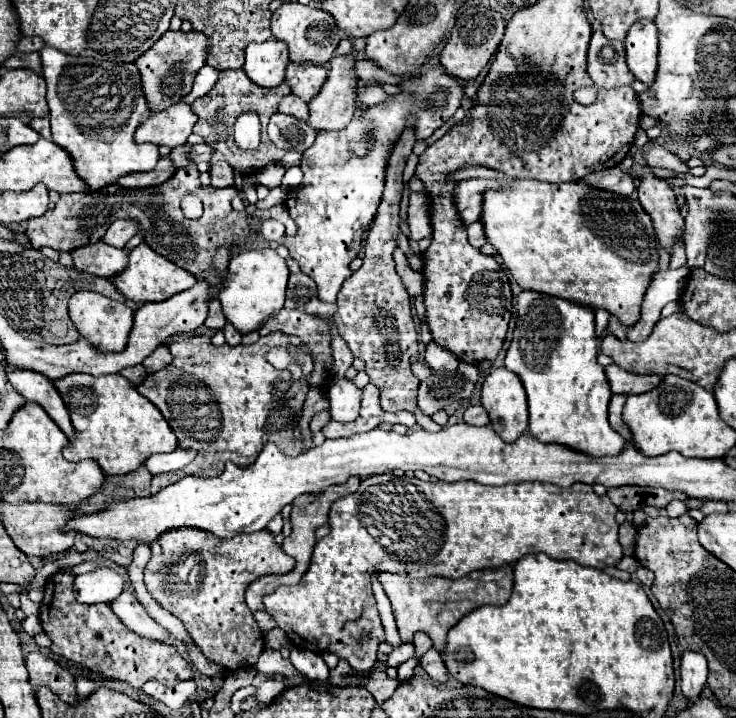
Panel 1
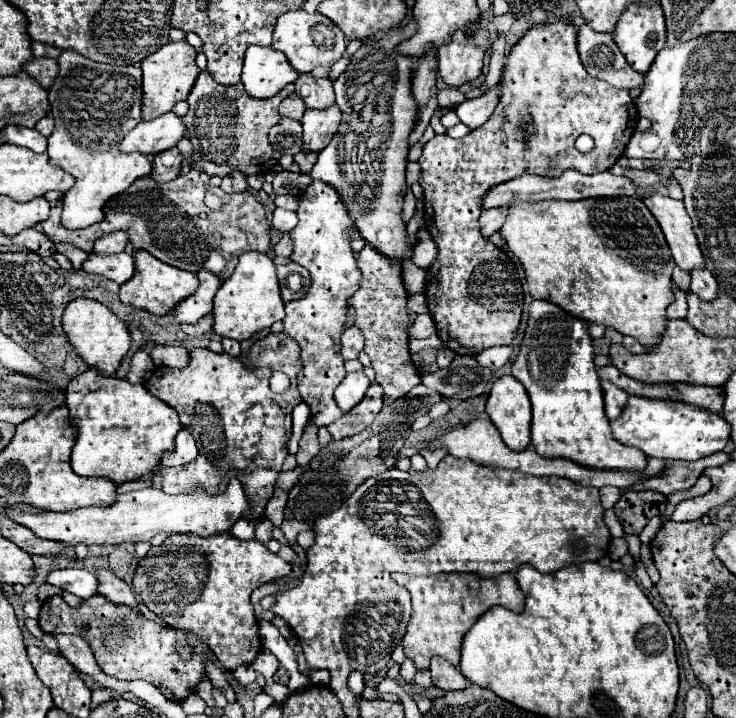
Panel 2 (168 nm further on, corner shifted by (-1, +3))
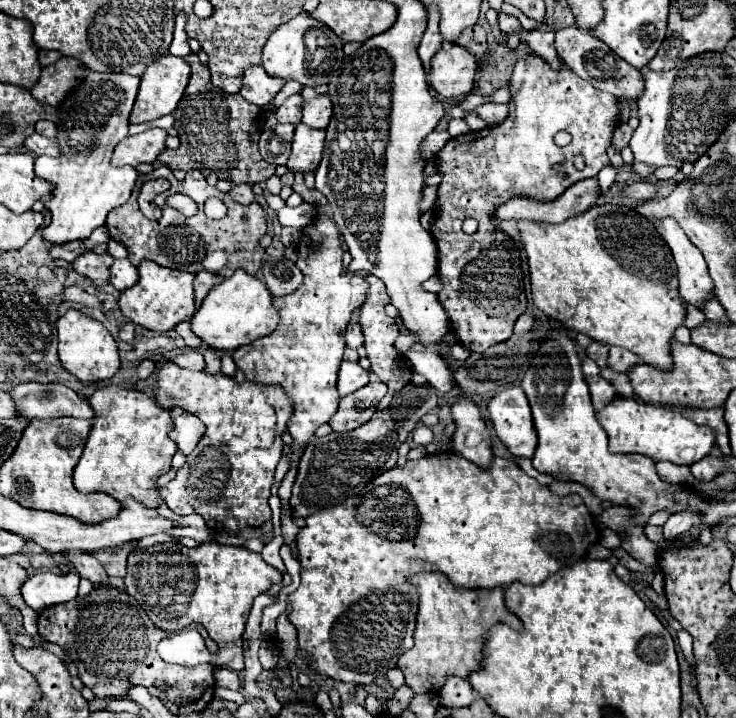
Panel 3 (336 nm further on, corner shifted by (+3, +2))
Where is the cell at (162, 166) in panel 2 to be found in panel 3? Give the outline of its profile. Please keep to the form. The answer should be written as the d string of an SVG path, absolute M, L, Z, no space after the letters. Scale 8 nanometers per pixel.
M197 55L183 57L191 65L189 85L173 111L175 129L179 131L181 145L179 149L165 149L159 155L167 167L177 167L183 171L201 169L203 175L215 173L219 179L227 179L231 183L261 183L275 175L275 167L261 159L257 141L261 135L261 117L263 111L257 105L249 105L239 93L227 95L219 89L213 89L209 79L209 69L199 63Z

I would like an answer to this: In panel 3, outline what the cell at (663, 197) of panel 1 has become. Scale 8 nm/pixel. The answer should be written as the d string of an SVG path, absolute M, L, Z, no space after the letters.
M663 219L655 221L657 231L673 251L679 269L679 293L681 297L701 309L705 297L713 297L713 281L707 273L707 263L699 249L689 241L689 237L679 229L677 221Z

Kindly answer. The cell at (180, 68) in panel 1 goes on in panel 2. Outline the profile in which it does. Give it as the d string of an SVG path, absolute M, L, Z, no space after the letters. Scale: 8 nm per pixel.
M167 42L163 48L153 52L141 62L143 70L143 120L153 120L165 112L169 112L175 102L185 100L199 76L199 68L195 64L197 50L187 42Z

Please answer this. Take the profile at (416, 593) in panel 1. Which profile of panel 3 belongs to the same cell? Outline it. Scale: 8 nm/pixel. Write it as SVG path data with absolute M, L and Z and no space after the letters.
M417 573L409 577L409 581L419 589L419 613L415 627L415 645L405 655L399 657L397 667L405 673L405 685L413 689L413 693L431 693L437 695L441 685L445 685L447 677L467 679L473 671L479 671L483 665L483 643L489 629L497 623L505 623L515 631L521 631L523 625L517 621L513 613L507 611L503 601L503 589L461 589L455 587L443 573Z

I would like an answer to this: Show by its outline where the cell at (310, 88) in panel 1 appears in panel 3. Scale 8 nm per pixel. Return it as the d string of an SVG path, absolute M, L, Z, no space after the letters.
M327 95L315 97L303 105L303 123L313 129L327 129L331 119L331 101Z

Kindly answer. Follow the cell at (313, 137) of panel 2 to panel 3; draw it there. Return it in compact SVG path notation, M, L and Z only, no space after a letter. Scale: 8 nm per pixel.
M299 123L295 127L293 151L289 155L287 169L291 173L313 173L321 161L323 147L325 147L325 131Z

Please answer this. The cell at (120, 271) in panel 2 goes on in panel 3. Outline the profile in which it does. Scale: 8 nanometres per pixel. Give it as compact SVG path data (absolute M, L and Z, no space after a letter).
M115 259L115 263L111 265L111 285L117 291L125 291L133 287L133 283L137 281L139 281L137 267L131 265L129 259Z

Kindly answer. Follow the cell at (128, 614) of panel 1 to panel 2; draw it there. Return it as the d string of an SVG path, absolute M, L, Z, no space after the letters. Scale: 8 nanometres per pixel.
M99 570L97 578L99 578L101 596L105 596L113 604L125 604L129 608L135 608L135 612L139 612L139 602L133 590L123 580L119 580L113 572L107 572L107 570Z

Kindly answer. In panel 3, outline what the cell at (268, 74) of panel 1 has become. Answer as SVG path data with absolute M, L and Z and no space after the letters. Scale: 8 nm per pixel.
M261 65L257 67L249 67L243 75L243 87L241 87L241 95L245 101L265 107L285 85L283 79L279 77L269 77L265 73L265 69Z

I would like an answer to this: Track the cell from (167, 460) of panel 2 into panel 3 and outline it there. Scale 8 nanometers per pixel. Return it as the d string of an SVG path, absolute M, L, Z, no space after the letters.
M169 409L169 413L171 413L173 423L175 423L175 429L169 433L169 437L187 455L187 453L191 453L195 449L195 445L203 437L205 425L197 417L185 413L183 409Z

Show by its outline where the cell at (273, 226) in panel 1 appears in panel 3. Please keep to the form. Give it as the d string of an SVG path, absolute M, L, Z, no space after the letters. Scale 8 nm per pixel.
M301 203L299 207L283 207L279 211L279 223L295 229L303 229L315 217L317 217L317 207L309 203Z

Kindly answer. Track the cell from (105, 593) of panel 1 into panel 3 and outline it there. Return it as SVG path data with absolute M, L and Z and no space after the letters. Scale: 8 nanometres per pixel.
M37 573L23 583L21 595L33 611L43 611L45 607L75 599L77 587L79 587L77 573L69 573L69 575Z

